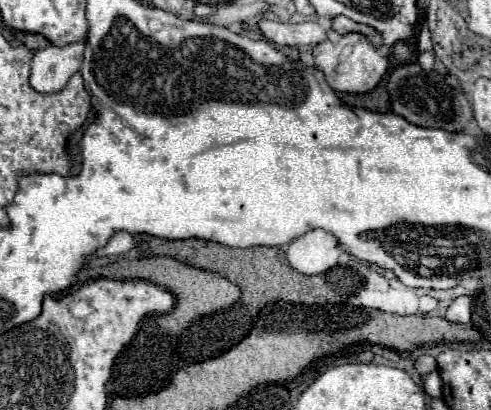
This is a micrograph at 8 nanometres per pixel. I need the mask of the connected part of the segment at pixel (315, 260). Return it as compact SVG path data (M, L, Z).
M315 228L305 232L303 236L295 238L287 248L287 260L293 260L291 268L313 276L313 274L325 274L329 268L337 266L341 248L329 232Z

